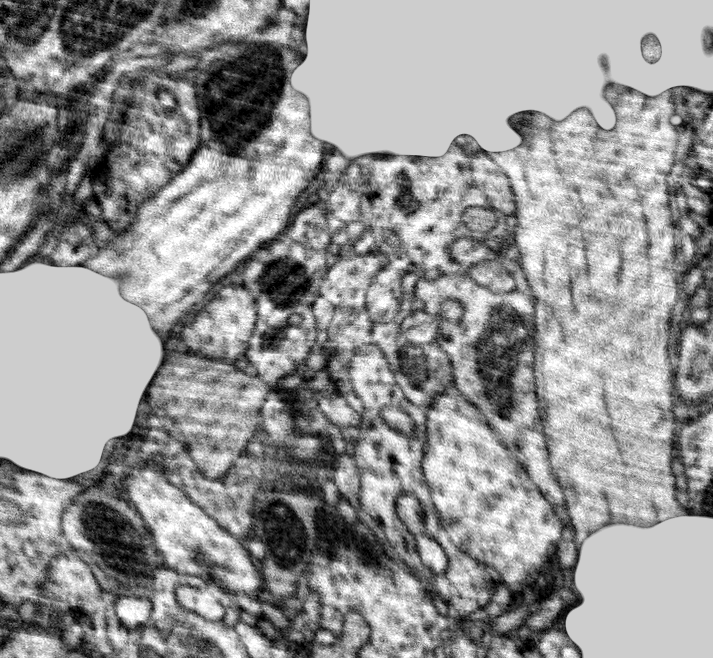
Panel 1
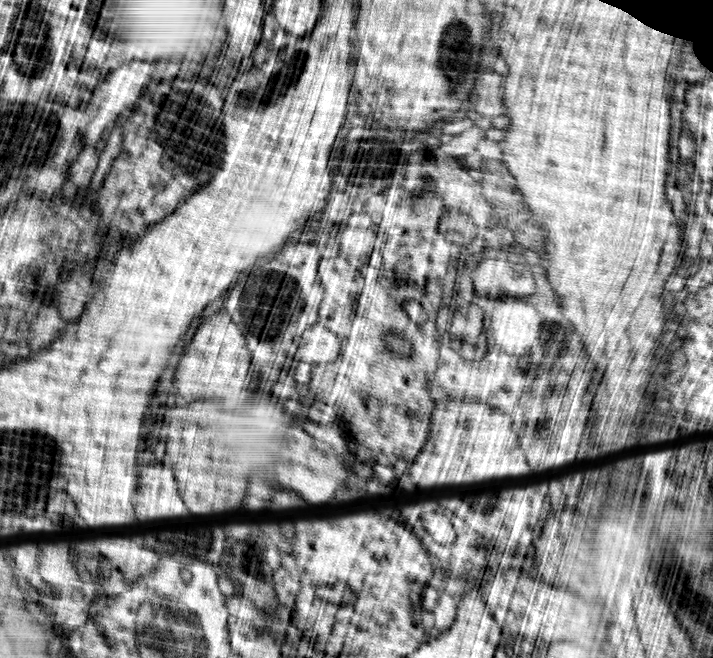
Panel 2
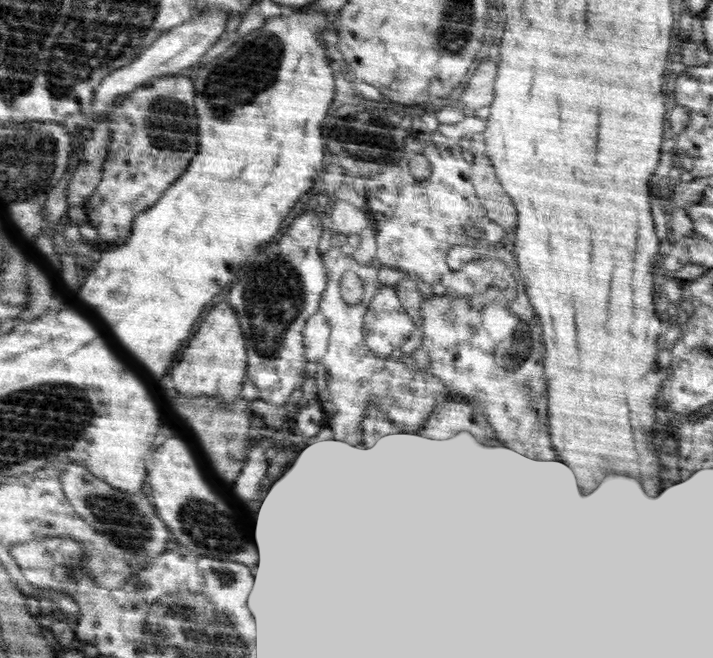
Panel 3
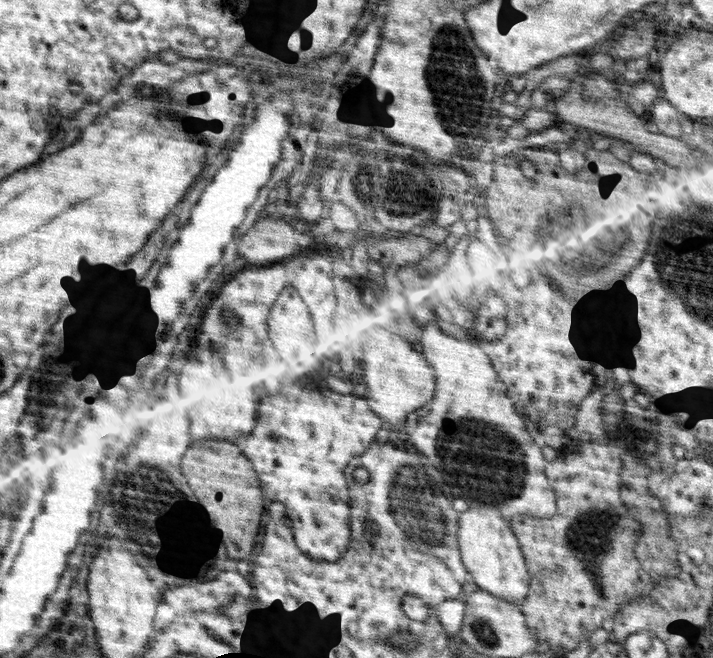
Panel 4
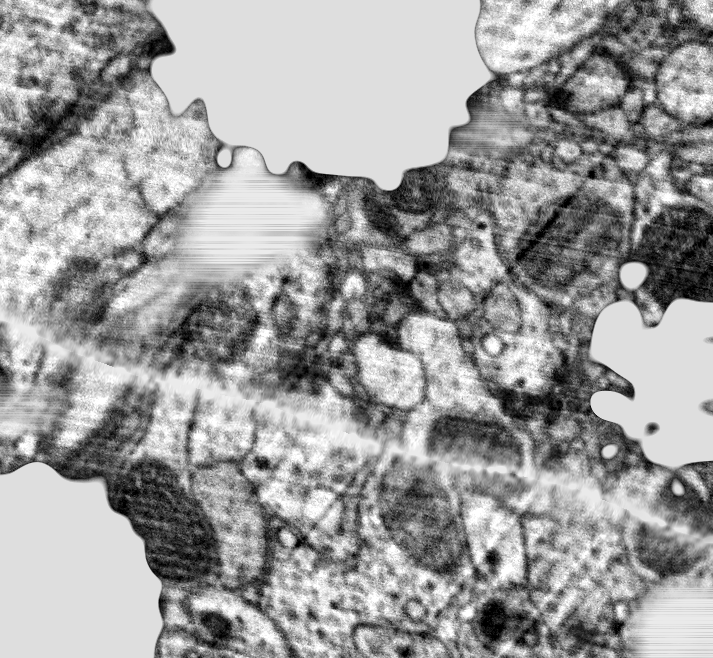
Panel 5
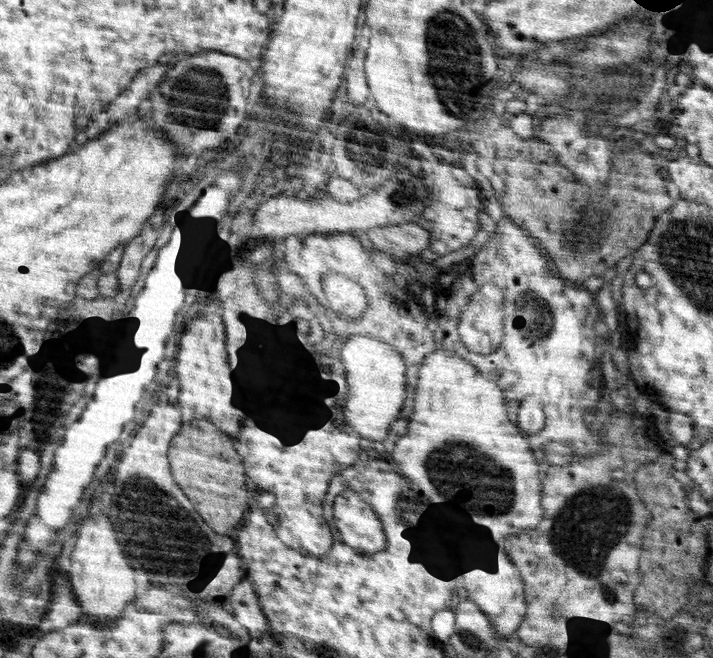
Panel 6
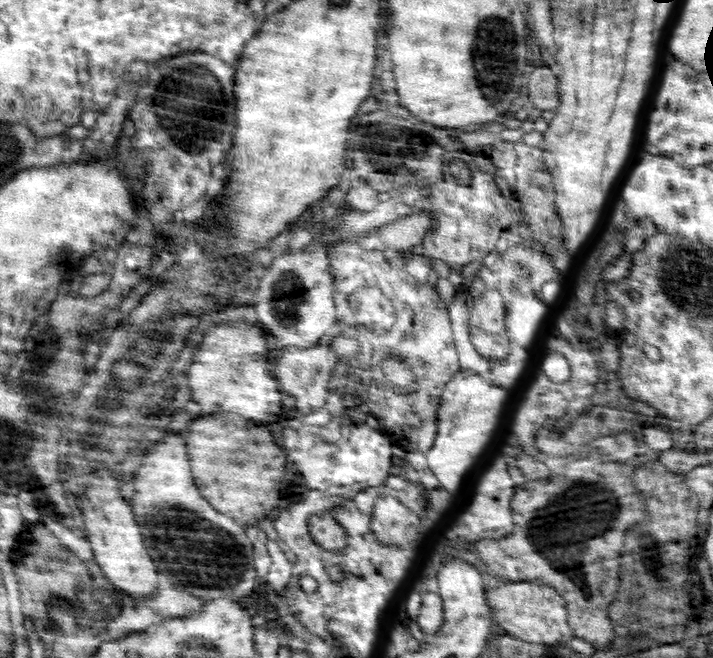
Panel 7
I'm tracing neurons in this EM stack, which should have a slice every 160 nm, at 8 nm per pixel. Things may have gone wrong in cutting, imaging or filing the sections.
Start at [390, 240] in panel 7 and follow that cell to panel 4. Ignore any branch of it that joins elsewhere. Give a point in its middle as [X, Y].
[392, 253]

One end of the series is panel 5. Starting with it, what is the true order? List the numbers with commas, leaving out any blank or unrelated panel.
5, 4, 6, 7, 2, 3, 1

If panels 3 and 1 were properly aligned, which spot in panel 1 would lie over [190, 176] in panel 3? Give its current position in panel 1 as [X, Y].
[196, 170]

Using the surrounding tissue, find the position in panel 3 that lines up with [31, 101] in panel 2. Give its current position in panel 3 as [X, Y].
[10, 132]

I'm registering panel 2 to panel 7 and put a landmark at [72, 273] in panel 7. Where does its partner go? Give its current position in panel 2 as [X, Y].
[63, 296]

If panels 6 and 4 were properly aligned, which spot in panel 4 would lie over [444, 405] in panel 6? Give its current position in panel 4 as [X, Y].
[450, 394]

